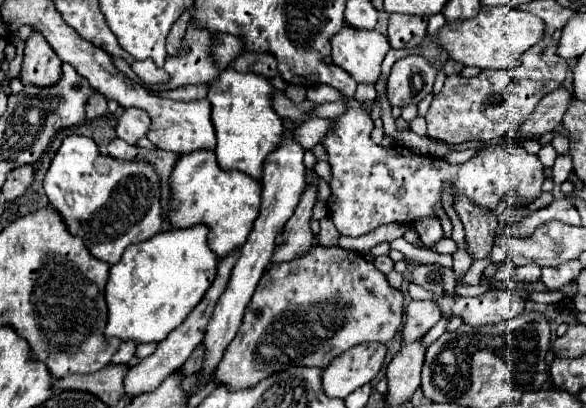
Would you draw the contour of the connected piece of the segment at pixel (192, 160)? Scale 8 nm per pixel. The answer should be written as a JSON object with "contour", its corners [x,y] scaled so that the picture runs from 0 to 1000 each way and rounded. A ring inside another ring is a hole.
{"contour":[[[338,368],[300,392],[290,426],[290,520],[283,539],[294,549],[294,559],[307,564],[328,559],[334,549],[355,554],[358,613],[365,613],[372,632],[382,632],[420,593],[433,539],[440,534],[440,520],[444,446],[406,417],[379,417],[369,402],[365,373]]]}

